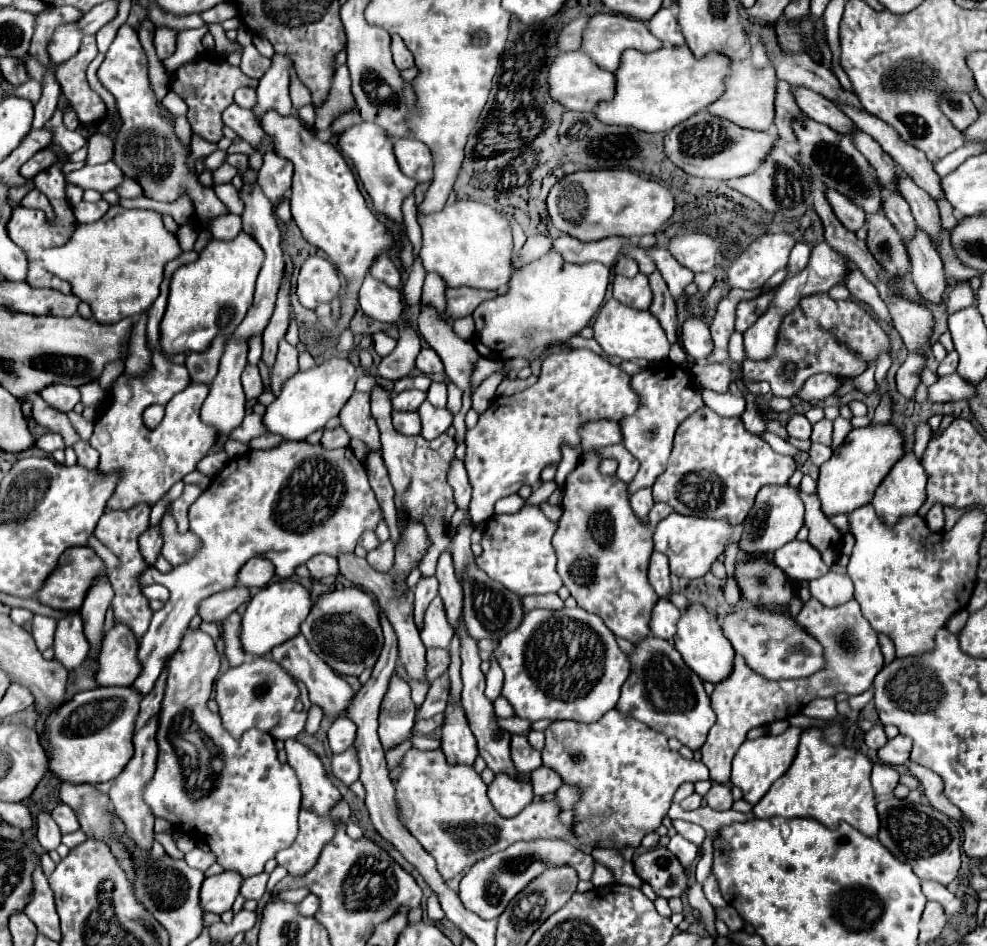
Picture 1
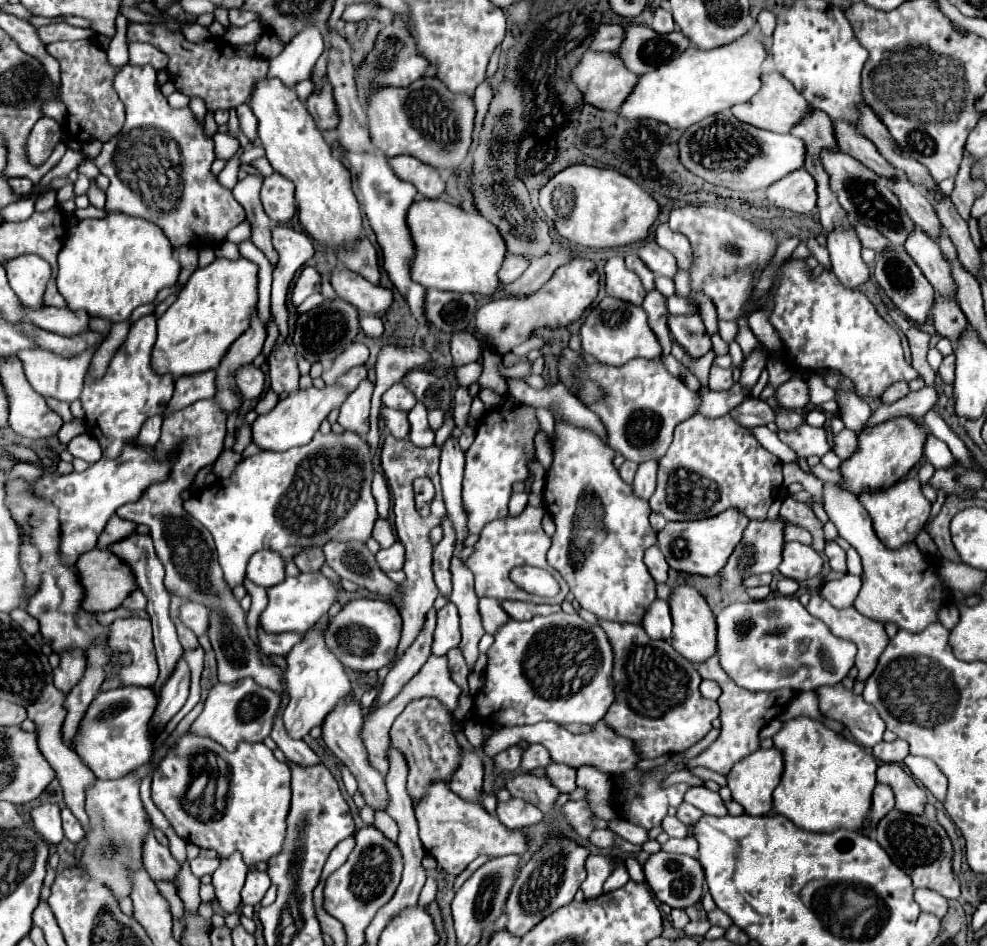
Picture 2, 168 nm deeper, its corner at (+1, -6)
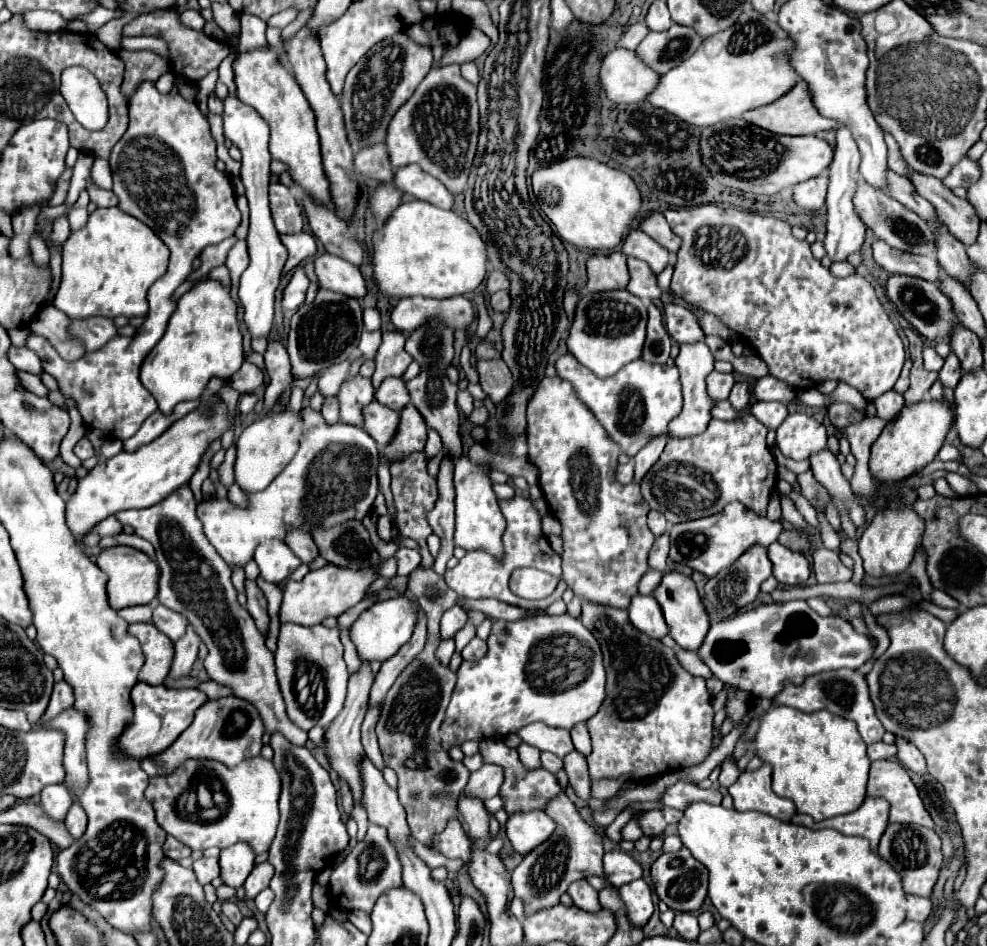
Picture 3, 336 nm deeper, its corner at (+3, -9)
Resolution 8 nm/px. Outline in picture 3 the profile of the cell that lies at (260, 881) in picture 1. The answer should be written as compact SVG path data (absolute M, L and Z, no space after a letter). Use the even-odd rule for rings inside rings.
M268 861L258 863L258 865L252 869L252 873L248 875L246 883L244 883L246 897L254 899L254 897L256 897L256 895L258 895L262 889L266 889L266 887L270 885L272 875L274 875L274 867L272 867Z

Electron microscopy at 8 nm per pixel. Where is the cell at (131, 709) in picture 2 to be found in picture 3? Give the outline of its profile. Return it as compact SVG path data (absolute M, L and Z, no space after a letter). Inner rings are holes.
M136 683L132 689L132 705L134 705L134 721L126 727L122 737L118 739L120 747L128 755L136 755L136 759L156 755L164 749L168 749L180 733L190 727L194 713L198 707L202 707L208 701L206 693L200 689L168 689L164 685L148 685L148 683Z

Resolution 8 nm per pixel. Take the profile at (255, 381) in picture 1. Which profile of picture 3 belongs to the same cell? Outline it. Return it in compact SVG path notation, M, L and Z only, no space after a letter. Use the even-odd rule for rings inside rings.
M244 361L242 367L230 377L230 385L240 393L254 393L264 383L264 373L260 367Z

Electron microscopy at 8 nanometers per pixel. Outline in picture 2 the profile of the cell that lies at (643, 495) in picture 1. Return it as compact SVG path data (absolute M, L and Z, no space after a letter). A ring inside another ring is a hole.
M654 460L640 464L636 478L632 482L634 496L638 496L642 500L650 500L650 496L654 494L654 488L656 488L656 468L658 468L658 462L654 462Z

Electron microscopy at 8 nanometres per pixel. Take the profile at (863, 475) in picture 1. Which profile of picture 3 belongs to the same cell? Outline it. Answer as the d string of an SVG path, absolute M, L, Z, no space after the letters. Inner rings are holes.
M946 399L934 401L918 401L912 405L906 405L896 419L886 423L880 437L872 445L870 455L870 471L874 473L876 481L882 483L898 483L918 471L922 471L930 461L934 461L936 453L940 451L950 427L954 423L954 411L952 405Z

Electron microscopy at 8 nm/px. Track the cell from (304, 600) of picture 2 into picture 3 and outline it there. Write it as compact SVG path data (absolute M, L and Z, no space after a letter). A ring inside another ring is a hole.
M328 563L322 569L310 571L302 581L286 581L280 621L292 621L292 623L310 627L310 625L322 623L326 617L338 617L346 609L360 603L368 595L370 585L378 577L380 577L378 567L372 567L372 571L356 571L356 569L338 567L334 563Z

